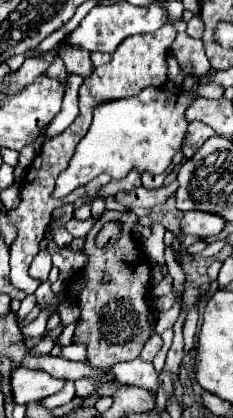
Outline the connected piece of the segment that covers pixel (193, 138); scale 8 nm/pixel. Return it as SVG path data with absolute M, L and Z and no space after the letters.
M190 123L188 125L188 131L186 131L186 139L184 139L184 145L182 145L182 153L186 159L194 157L194 153L202 147L202 143L210 137L214 137L216 131L202 125L202 123Z

